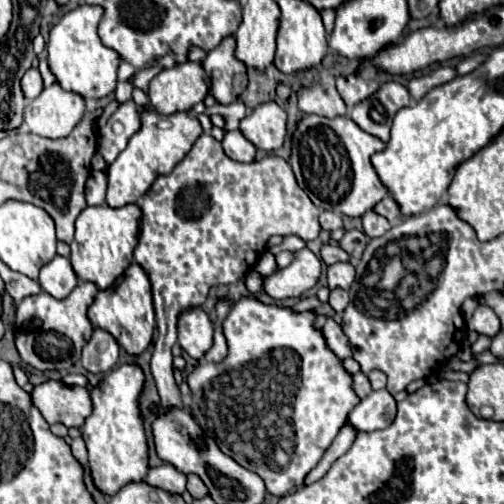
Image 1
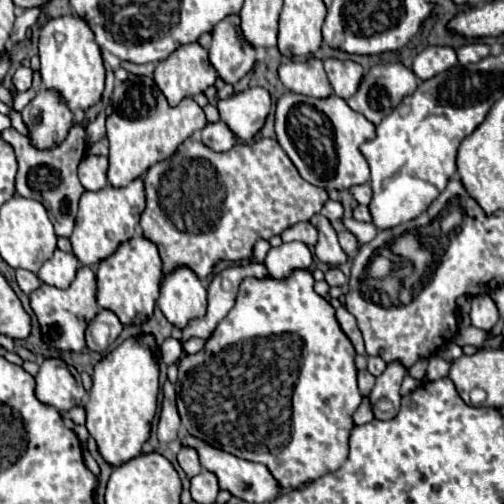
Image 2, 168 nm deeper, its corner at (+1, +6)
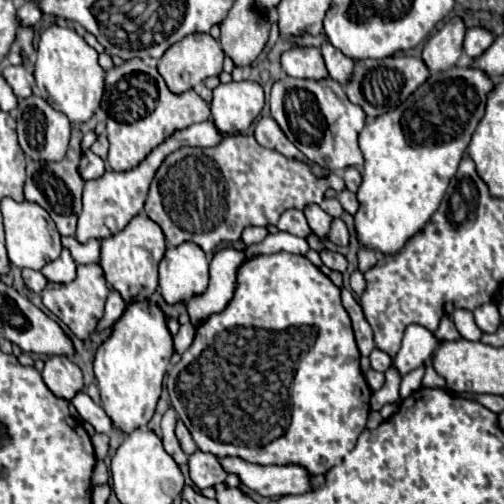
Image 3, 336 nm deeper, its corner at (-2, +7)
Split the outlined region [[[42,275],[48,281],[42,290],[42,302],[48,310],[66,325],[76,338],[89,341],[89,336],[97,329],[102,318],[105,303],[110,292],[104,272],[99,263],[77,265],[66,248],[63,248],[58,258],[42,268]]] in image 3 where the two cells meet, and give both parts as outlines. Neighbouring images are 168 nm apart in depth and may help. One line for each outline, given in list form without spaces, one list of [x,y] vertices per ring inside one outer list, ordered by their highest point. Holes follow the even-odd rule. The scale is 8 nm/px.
[[[63,248],[58,258],[42,268],[42,275],[46,280],[59,284],[68,284],[76,279],[77,264],[70,251]]]
[[[90,263],[77,265],[76,279],[68,284],[48,281],[41,292],[41,298],[44,306],[57,316],[76,338],[87,343],[89,336],[97,329],[98,322],[102,318],[109,292],[110,287],[106,283],[102,267],[99,263]]]

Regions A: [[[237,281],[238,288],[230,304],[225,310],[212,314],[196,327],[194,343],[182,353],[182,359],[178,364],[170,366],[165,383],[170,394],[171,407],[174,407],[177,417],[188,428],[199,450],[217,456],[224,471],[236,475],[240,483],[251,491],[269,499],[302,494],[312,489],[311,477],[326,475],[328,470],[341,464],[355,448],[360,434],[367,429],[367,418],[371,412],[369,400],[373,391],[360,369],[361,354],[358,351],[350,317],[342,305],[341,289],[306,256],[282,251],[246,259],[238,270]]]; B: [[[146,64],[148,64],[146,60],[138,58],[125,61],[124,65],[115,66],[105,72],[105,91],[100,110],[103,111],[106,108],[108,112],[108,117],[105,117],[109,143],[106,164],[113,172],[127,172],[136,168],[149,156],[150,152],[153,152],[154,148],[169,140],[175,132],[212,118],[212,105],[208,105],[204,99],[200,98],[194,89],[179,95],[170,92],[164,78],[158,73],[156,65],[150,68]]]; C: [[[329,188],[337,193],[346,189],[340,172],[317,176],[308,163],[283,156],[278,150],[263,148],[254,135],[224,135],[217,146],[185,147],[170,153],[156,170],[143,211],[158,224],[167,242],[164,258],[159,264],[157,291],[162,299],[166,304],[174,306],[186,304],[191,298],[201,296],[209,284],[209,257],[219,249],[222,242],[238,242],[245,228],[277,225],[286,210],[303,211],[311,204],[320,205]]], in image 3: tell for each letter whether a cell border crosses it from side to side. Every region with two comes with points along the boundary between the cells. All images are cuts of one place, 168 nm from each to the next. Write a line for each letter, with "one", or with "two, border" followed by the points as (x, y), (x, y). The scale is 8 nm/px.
A: two, border (219, 459), (222, 456), (232, 455), (263, 465), (294, 464), (302, 467), (311, 476)
B: one
C: two, border (167, 247), (192, 242), (208, 257)

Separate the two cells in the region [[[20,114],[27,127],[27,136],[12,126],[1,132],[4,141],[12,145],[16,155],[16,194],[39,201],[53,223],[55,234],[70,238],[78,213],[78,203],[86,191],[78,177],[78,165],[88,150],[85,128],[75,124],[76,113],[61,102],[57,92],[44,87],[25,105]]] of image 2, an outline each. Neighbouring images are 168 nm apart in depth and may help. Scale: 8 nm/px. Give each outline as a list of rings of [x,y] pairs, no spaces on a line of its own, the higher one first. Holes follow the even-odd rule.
[[[44,87],[25,105],[20,114],[27,127],[28,140],[39,150],[61,145],[76,119],[76,113],[61,102],[57,92]]]
[[[75,124],[61,145],[49,150],[35,149],[25,134],[19,133],[10,126],[1,132],[4,141],[12,145],[15,151],[18,171],[16,173],[16,194],[26,199],[39,201],[48,213],[53,223],[55,234],[59,237],[70,238],[78,213],[78,203],[86,191],[79,182],[78,165],[86,155],[88,145],[85,139],[85,128]]]

